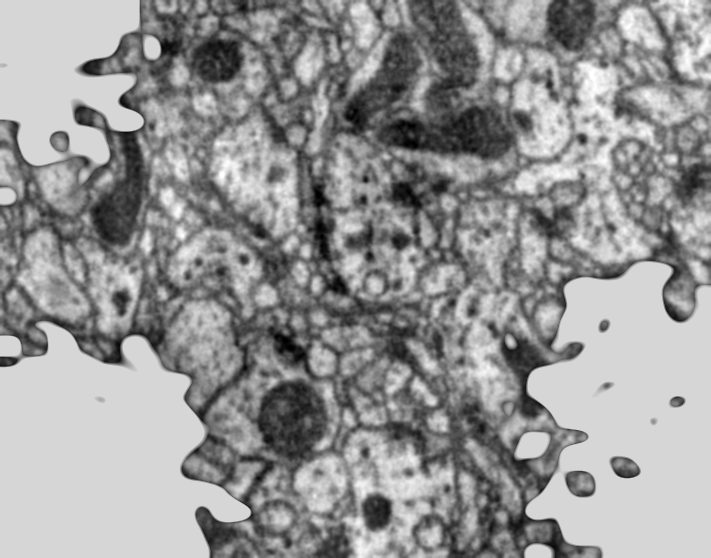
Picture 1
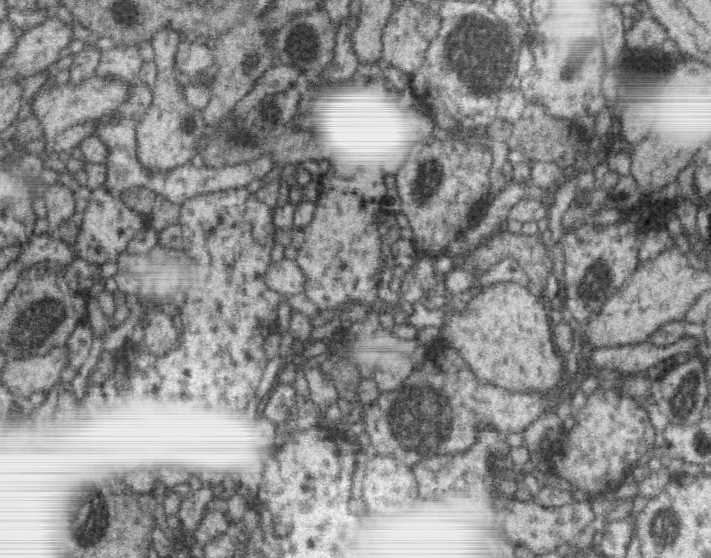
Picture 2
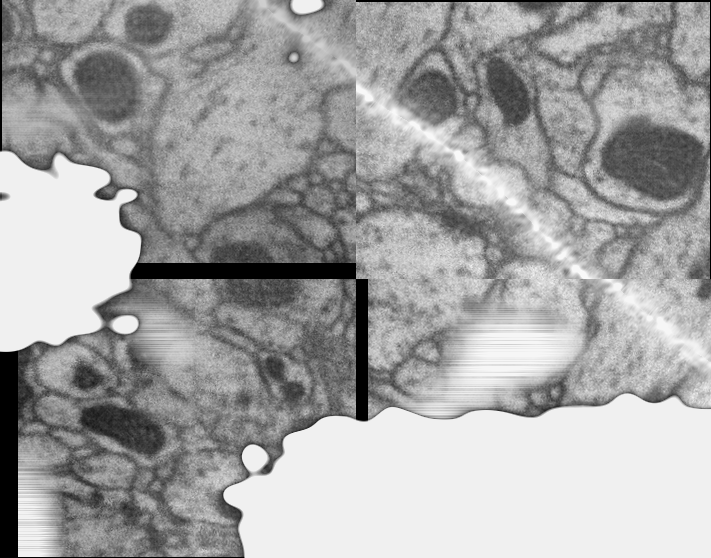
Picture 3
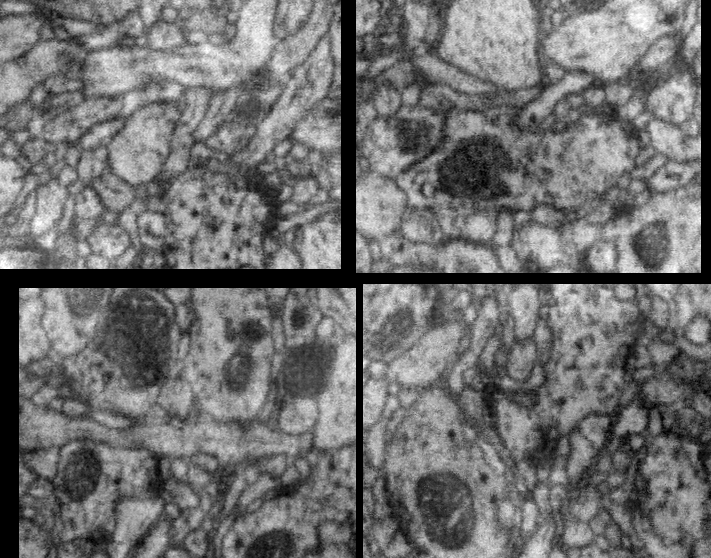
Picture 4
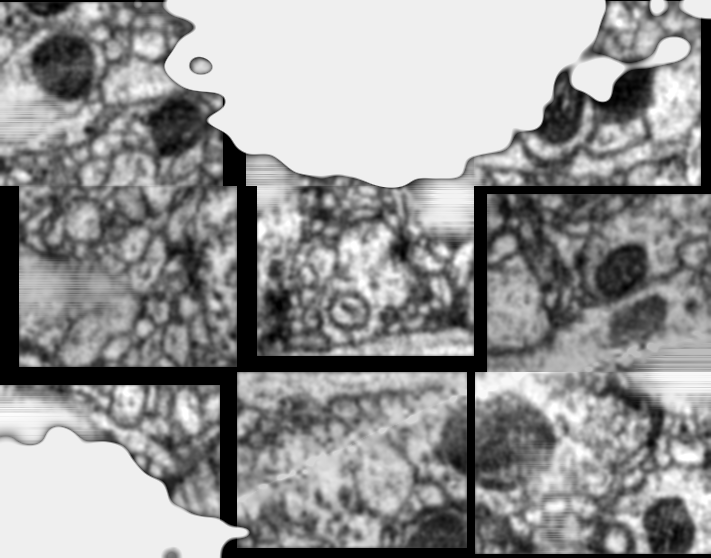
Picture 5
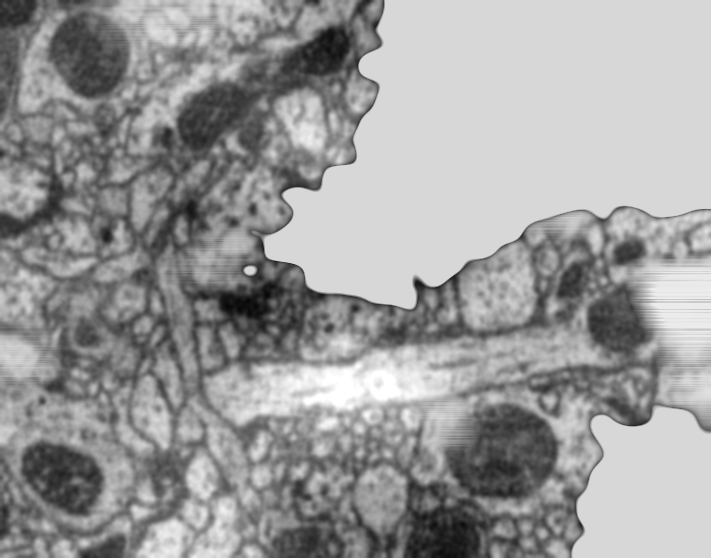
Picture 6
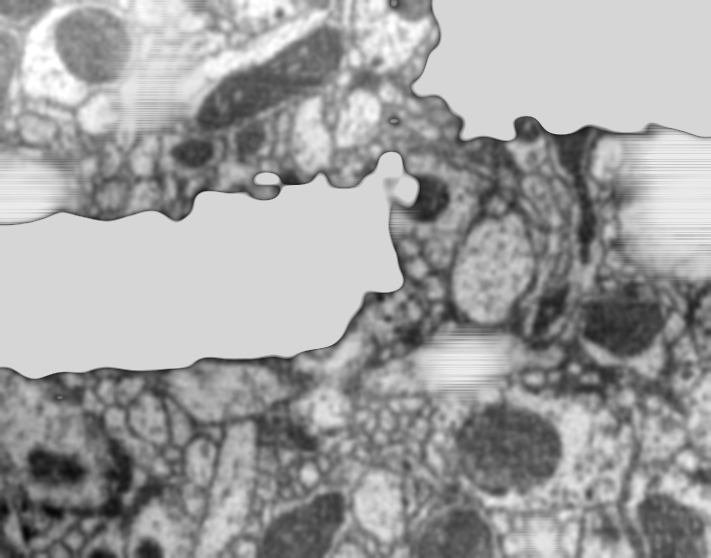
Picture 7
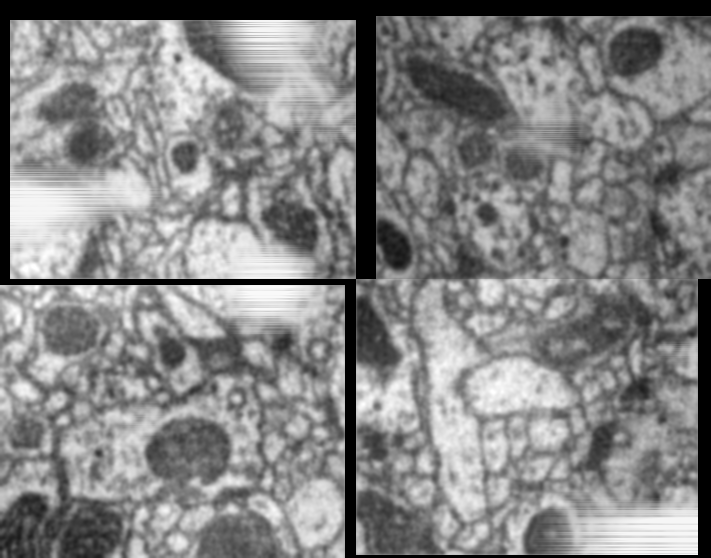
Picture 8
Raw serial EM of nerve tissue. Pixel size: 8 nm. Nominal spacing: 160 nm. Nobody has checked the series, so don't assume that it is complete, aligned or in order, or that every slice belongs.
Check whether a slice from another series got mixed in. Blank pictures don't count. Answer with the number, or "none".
3

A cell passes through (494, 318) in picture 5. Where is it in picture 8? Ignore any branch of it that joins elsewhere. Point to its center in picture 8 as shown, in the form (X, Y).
(225, 267)

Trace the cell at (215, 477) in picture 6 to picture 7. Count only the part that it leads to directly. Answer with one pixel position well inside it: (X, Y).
(201, 456)

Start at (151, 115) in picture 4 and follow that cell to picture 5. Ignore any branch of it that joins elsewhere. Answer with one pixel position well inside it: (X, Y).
(133, 172)

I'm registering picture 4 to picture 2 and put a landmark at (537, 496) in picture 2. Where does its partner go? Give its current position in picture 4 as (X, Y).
(527, 210)

